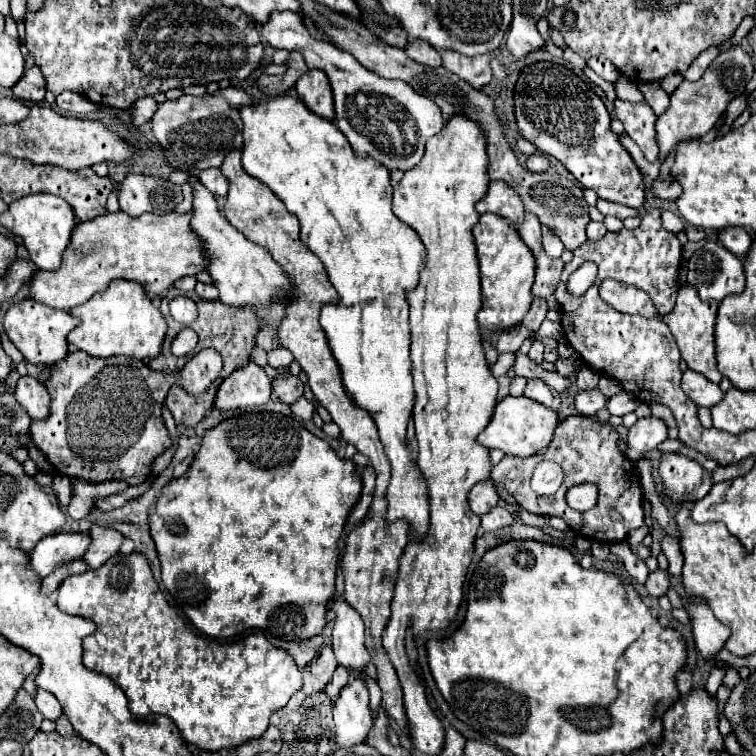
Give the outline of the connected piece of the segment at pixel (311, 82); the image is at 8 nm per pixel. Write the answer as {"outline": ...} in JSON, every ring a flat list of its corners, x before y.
{"outline":[[308,70,296,82,298,98,320,118,334,120,334,106,332,106,332,88,322,70]]}

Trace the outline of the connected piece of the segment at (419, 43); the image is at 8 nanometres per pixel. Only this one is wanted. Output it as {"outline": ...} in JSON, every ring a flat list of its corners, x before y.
{"outline":[[412,40,412,42,408,42,406,54,408,54,408,58,412,58,412,60,418,62,418,64,432,66,432,68,442,66,440,52,434,50,426,40]]}

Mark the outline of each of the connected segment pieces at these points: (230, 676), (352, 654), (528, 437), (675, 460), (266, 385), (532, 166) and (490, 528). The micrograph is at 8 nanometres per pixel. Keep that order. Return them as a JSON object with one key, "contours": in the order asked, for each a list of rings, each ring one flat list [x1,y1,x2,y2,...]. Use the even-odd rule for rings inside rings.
{"contours":[[[140,552,116,554,98,570,68,576,58,588,56,604,62,612,84,616,98,626,96,634,84,640,84,666,112,678,126,692,134,716,144,718,146,712,168,716,190,748,218,752,262,736,270,716,284,708,292,694,302,688,302,674,292,656,272,646,262,634,232,642,198,638,168,604,152,576,148,558]],[[336,598,332,610,336,612,336,624,332,632,332,646,336,660,340,666,348,668,354,680,366,684,368,678,364,674,364,666,372,658,364,646,364,622,360,614,356,614,356,610,352,610,344,598],[354,672,360,672,360,676]],[[506,396,504,400,500,400,496,404,496,412,494,418,490,420,490,424,480,432,478,442,486,448,498,448,504,454,512,454,512,456,520,456,520,458,528,458,532,454,542,452,544,448,550,446,552,442,552,434,556,430,556,426,560,424,560,418,554,410,542,406,540,402,534,402,526,396]],[[662,454,660,480,664,496,672,502,696,502,712,488,710,474,694,460,680,454]],[[250,362,234,370,216,390,214,408,220,412,232,412,244,406,262,406,272,398,272,380,264,368]],[[534,154,534,156,528,158,526,168,532,170,532,172,544,172,544,170,548,170,548,158,542,156,542,154]],[[496,506,492,508,488,514,482,516,482,528,484,532,494,532,494,530,500,530,504,526,510,526,514,522,514,514,506,508,506,506]]]}

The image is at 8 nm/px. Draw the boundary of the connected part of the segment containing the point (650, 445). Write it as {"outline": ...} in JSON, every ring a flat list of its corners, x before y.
{"outline":[[638,418,638,422,630,428,626,438,626,458,630,462,638,462,644,452,654,450,660,442,668,438,666,424,658,418]]}

